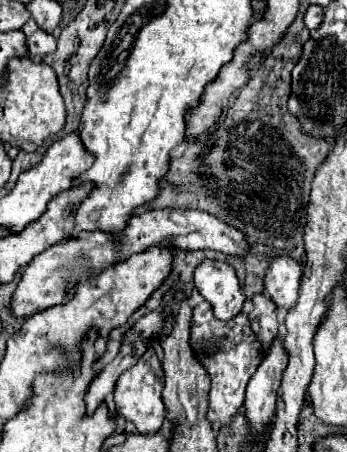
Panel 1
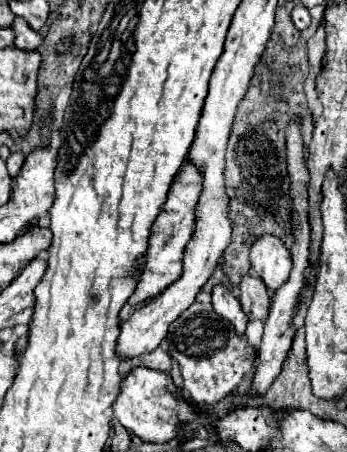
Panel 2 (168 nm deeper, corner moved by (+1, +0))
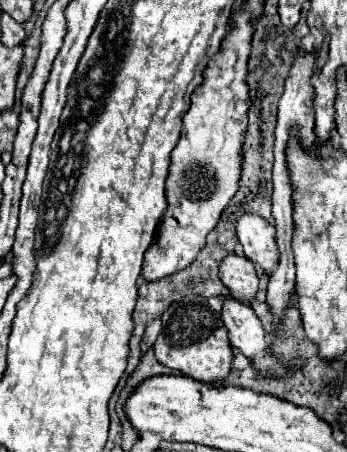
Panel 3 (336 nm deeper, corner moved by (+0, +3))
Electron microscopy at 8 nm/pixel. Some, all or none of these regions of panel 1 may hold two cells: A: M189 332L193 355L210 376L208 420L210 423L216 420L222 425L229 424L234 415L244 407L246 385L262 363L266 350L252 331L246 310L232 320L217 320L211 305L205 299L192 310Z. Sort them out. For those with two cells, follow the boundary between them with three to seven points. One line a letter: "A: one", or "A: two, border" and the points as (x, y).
A: one

